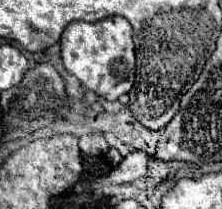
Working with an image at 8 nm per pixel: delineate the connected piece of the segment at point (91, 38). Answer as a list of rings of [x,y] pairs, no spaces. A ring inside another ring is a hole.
[[[114,16],[114,18],[106,18],[100,22],[72,22],[68,24],[68,28],[64,30],[62,38],[60,38],[60,54],[62,54],[62,62],[64,68],[74,74],[82,86],[86,90],[96,92],[98,96],[106,98],[106,100],[118,100],[122,94],[128,94],[132,84],[134,84],[134,42],[132,42],[132,24],[122,18],[122,16]]]

